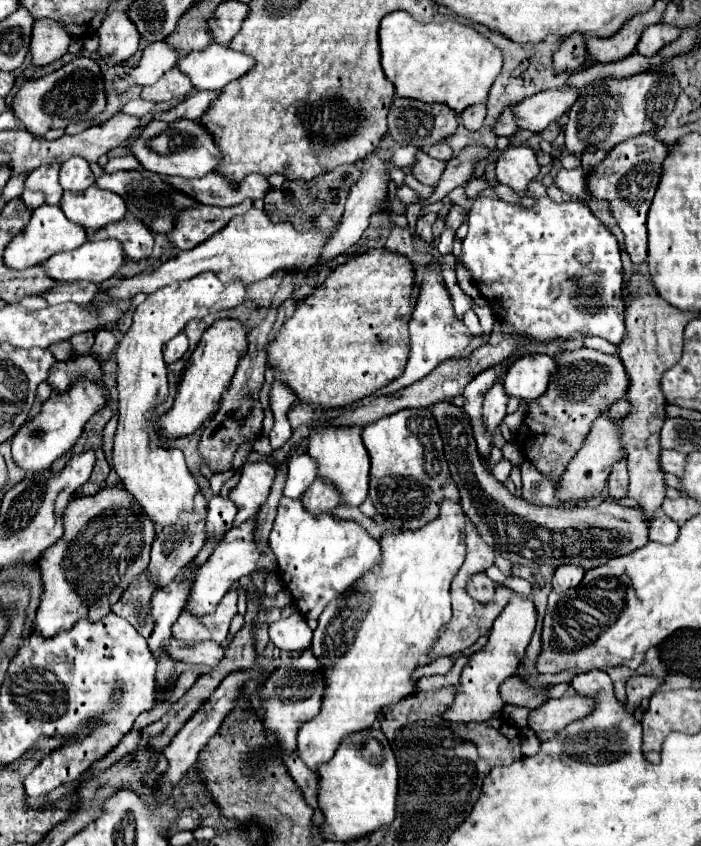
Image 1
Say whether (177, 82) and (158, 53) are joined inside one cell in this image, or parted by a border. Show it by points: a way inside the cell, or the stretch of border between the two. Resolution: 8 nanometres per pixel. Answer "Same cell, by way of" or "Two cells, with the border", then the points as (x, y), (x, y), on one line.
Two cells, with the border (143, 87), (155, 84), (164, 75), (164, 72), (167, 72), (170, 68), (173, 68), (175, 65), (177, 65)

